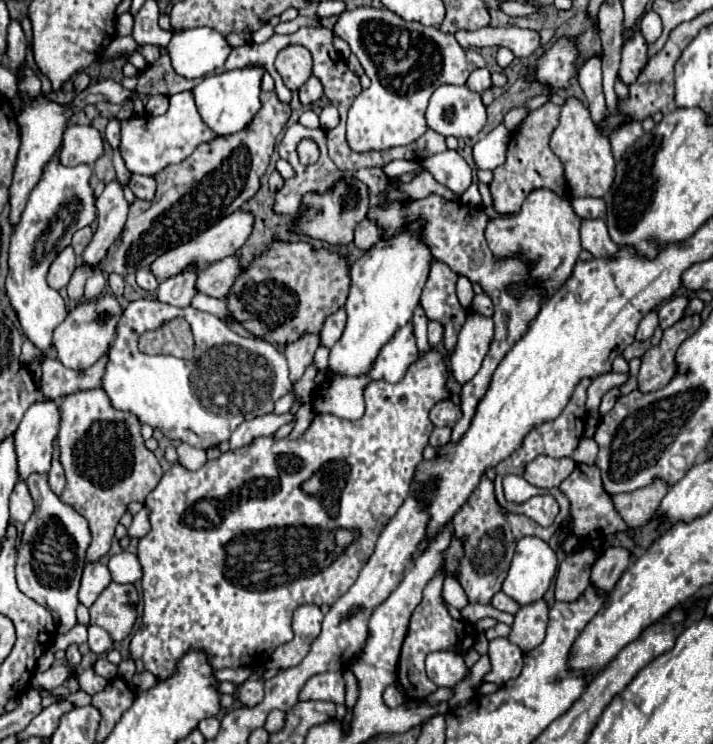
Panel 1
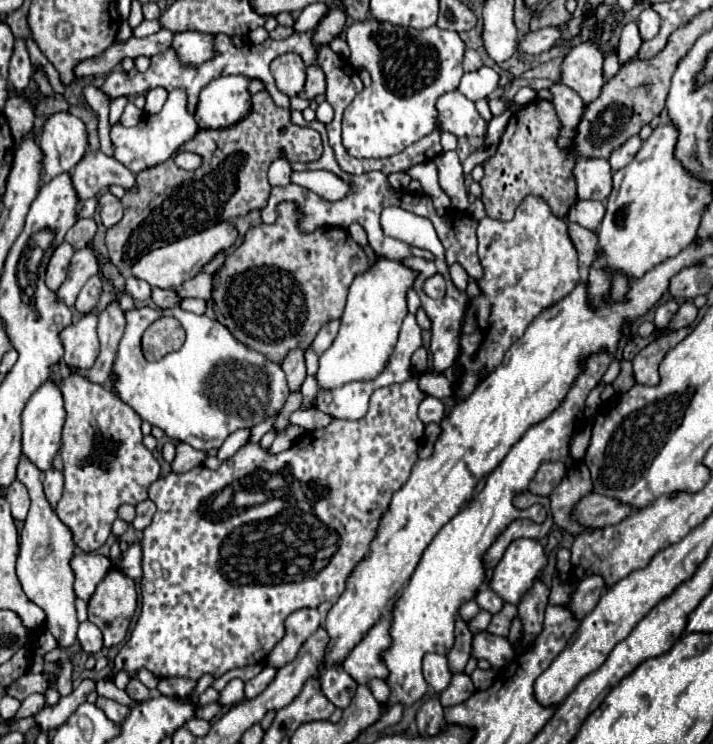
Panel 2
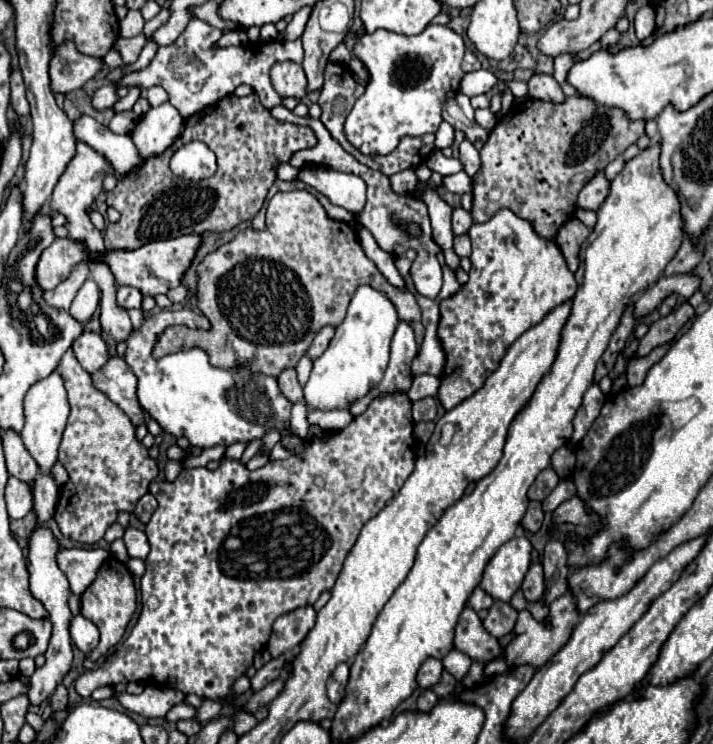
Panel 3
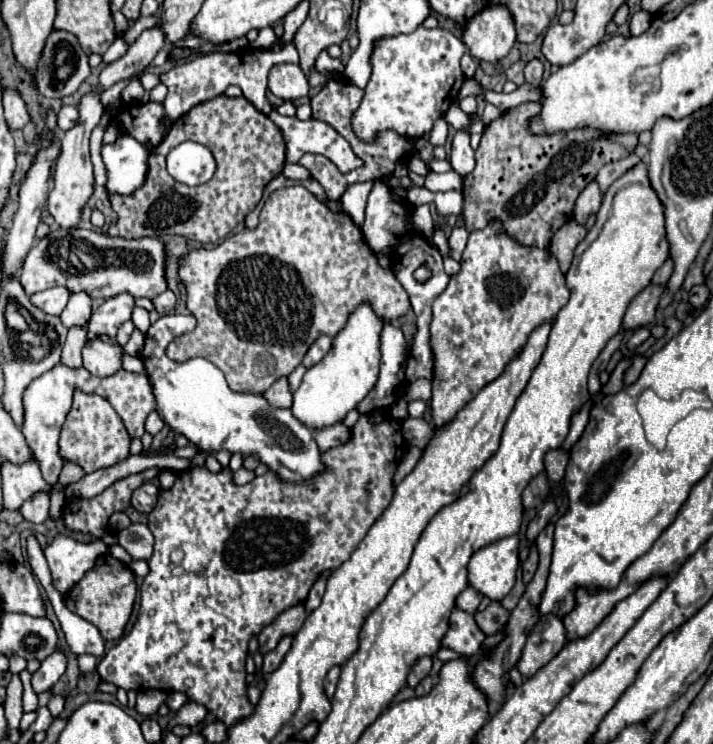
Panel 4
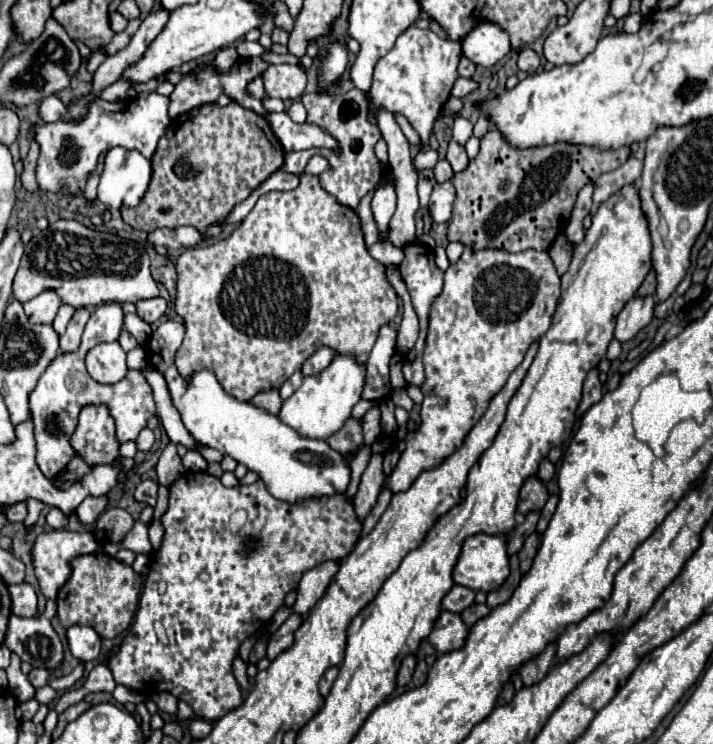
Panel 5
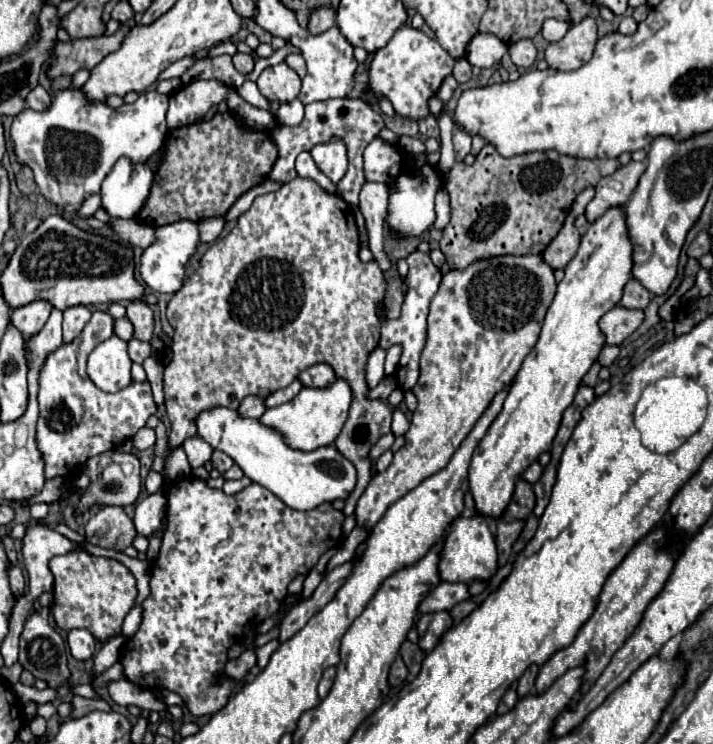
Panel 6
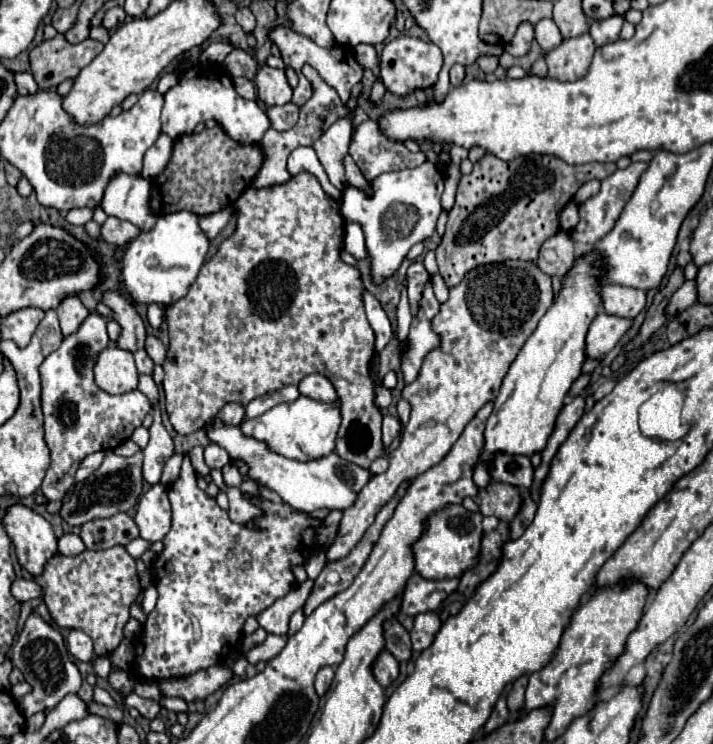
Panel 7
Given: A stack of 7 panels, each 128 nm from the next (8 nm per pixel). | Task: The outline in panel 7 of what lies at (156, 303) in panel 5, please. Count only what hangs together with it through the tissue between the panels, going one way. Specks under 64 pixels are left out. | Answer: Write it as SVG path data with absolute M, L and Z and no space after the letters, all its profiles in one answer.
M106 292L104 304L112 308L114 320L122 326L122 336L118 340L118 346L130 352L134 352L136 348L144 348L146 326L140 314L136 312L136 306L116 292Z

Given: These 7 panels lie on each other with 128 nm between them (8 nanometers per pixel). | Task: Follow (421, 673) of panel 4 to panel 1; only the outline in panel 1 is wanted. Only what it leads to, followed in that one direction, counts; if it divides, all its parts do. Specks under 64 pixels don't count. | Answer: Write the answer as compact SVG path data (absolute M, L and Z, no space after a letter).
M432 652L426 658L426 674L436 686L452 688L470 674L470 668L458 652Z

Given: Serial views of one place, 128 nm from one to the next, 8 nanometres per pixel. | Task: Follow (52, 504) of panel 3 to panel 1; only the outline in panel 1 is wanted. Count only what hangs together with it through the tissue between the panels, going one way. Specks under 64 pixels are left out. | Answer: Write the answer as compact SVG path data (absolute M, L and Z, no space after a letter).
M52 460L52 470L48 472L48 482L50 482L52 492L56 492L56 494L60 496L62 490L64 490L64 484L66 484L66 480L64 480L64 470L62 470L60 460Z

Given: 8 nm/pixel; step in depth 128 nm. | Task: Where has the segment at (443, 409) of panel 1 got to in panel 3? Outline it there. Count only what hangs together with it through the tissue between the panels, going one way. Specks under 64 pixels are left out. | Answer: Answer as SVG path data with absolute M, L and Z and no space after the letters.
M422 398L418 402L412 404L412 414L416 422L426 422L426 420L434 420L438 412L438 402L436 398Z

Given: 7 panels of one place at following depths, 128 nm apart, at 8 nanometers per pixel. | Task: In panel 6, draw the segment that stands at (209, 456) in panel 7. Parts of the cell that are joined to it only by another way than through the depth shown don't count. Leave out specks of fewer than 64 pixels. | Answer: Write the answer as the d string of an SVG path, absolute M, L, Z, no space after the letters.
M216 450L216 452L212 454L212 460L210 460L210 462L212 462L212 466L214 466L220 474L224 474L224 472L234 464L234 462L232 462L232 458L230 458L228 454L220 452L220 450Z

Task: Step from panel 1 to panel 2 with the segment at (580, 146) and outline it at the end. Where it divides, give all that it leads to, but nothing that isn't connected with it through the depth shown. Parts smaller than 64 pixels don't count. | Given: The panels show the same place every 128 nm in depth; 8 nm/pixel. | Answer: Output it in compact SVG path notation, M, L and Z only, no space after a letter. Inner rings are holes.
M554 84L550 88L550 92L554 94L552 104L554 104L556 114L560 118L558 146L560 146L560 150L570 152L576 148L578 124L582 120L586 104L584 104L584 100L580 100L580 96L576 92L572 92L572 88L568 88L564 84ZM576 156L574 178L578 184L580 200L604 202L612 190L612 168L606 158Z

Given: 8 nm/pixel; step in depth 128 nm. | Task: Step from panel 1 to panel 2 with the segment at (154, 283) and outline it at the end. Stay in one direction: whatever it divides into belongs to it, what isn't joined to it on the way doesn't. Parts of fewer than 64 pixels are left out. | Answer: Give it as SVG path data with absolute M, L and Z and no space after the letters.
M126 274L126 292L136 300L148 300L152 286L146 280L140 280L132 274Z

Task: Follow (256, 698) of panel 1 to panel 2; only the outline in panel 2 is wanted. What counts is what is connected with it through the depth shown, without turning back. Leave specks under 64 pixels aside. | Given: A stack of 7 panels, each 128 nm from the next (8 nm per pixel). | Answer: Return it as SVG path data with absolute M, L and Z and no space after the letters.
M266 666L266 668L256 676L256 678L248 680L248 682L246 682L246 690L244 690L246 698L248 698L248 700L252 700L252 698L256 698L260 692L264 692L264 688L272 682L274 674L276 674L276 668Z

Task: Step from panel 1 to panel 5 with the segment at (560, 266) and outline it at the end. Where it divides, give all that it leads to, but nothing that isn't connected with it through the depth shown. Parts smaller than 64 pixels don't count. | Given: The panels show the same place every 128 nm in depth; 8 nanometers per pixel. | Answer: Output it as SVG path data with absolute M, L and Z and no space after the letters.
M470 244L464 248L460 260L444 272L444 290L434 300L430 310L430 328L424 350L426 382L422 384L422 422L416 432L408 432L406 450L400 456L398 466L386 478L392 492L408 490L422 470L438 466L450 456L464 440L468 430L484 414L490 398L502 390L508 376L522 362L528 346L538 340L552 324L552 316L560 302L560 276L552 264L548 252L524 250L510 254L506 250L474 250Z

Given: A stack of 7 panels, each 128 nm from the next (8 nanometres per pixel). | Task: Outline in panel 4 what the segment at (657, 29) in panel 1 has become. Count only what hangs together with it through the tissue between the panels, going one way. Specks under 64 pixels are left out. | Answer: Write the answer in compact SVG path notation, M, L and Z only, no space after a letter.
M640 10L640 12L632 14L632 18L630 18L630 34L632 36L644 34L650 28L650 22L652 22L652 14L646 12L646 10Z

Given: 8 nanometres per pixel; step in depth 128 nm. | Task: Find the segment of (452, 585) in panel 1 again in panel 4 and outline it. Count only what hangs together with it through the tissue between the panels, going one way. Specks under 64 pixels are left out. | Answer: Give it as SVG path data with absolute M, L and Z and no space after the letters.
M454 610L450 620L450 630L444 636L444 646L462 654L462 656L476 656L482 652L486 634L480 632L472 614L464 610Z

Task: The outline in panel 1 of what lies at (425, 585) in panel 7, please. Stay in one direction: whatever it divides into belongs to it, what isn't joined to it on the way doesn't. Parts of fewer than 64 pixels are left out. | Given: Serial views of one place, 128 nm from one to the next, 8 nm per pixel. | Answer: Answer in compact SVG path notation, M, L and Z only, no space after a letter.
M498 592L494 598L492 598L492 606L502 610L502 612L508 612L508 614L516 614L520 610L520 604L516 600L512 600L510 596L506 596L504 592Z

